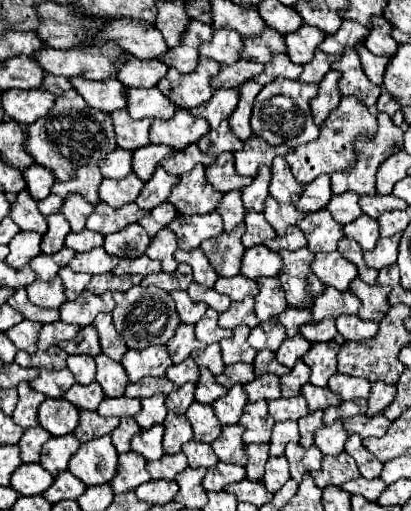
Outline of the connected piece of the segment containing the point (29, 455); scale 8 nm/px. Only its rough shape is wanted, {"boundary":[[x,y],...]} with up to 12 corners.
{"boundary":[[26,429],[18,447],[22,463],[38,463],[50,433]]}

